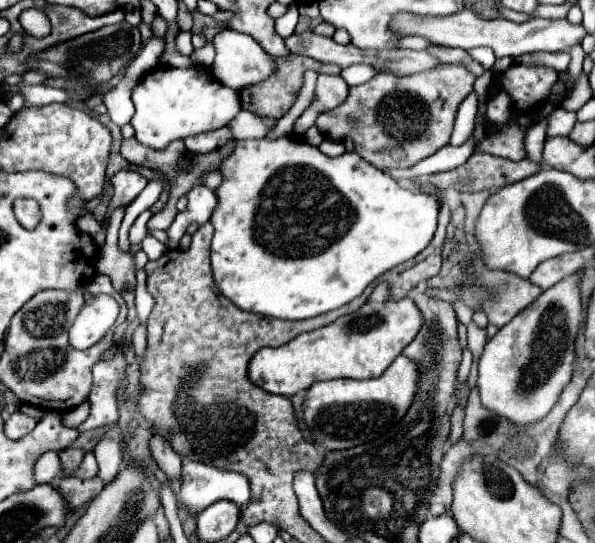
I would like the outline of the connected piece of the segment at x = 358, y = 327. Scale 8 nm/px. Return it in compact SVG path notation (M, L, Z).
M381 282L375 286L369 300L357 312L341 316L337 322L323 326L319 330L303 332L297 338L293 338L289 344L283 344L279 348L261 348L249 364L249 378L263 390L271 394L281 394L281 396L293 396L295 392L307 390L313 382L319 382L319 380L377 378L403 352L403 348L411 344L411 340L417 336L417 330L421 326L423 326L423 316L421 316L421 310L415 306L415 302L407 296L401 300L391 298L387 282Z

